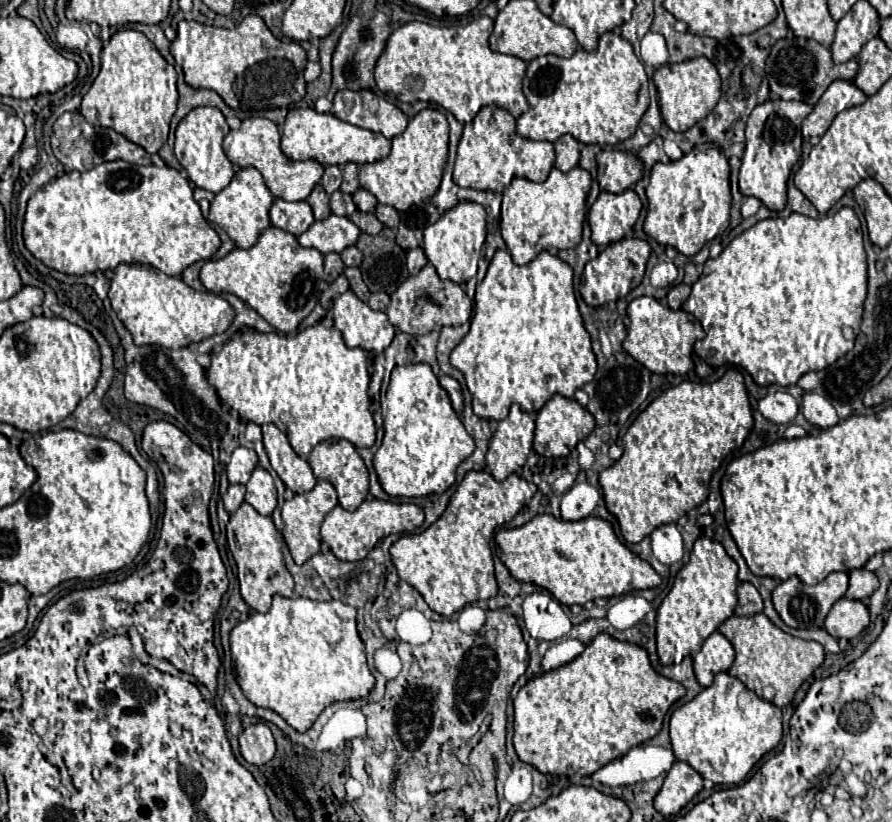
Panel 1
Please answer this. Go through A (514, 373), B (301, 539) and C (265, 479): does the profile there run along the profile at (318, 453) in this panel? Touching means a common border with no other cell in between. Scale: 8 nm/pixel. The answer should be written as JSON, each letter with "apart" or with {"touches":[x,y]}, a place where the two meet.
{"A":"apart","B":{"touches":[333,486]},"C":"apart"}

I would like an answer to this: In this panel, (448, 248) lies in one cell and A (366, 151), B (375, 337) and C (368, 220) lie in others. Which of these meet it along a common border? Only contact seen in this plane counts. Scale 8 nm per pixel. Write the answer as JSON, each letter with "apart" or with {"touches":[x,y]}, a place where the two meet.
{"A":"apart","B":"apart","C":"apart"}

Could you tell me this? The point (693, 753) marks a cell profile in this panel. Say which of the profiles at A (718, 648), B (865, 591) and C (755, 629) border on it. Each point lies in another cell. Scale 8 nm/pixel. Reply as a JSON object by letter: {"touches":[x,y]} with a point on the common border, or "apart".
{"A":{"touches":[713,678]},"B":"apart","C":{"touches":[753,691]}}

